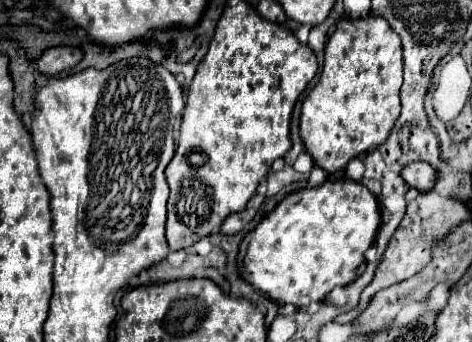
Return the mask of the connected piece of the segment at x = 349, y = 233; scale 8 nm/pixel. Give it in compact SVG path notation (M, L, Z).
M327 179L319 187L307 187L287 195L251 233L247 233L247 253L239 277L253 289L267 295L279 305L295 305L297 309L309 307L313 301L323 301L335 287L345 287L355 279L355 271L365 263L365 251L373 245L379 229L381 215L377 197L363 185L351 179Z

